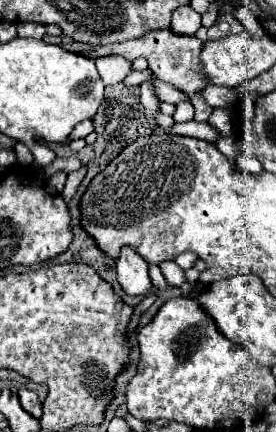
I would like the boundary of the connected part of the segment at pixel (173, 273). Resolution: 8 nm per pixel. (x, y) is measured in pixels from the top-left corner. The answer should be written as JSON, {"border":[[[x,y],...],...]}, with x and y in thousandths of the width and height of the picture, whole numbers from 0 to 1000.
{"border":[[[616,602],[580,606],[580,620],[587,620],[587,634],[594,634],[594,644],[601,644],[609,657],[652,667],[652,662],[674,653],[674,648],[667,648],[667,625],[645,620],[630,606],[616,606]]]}

